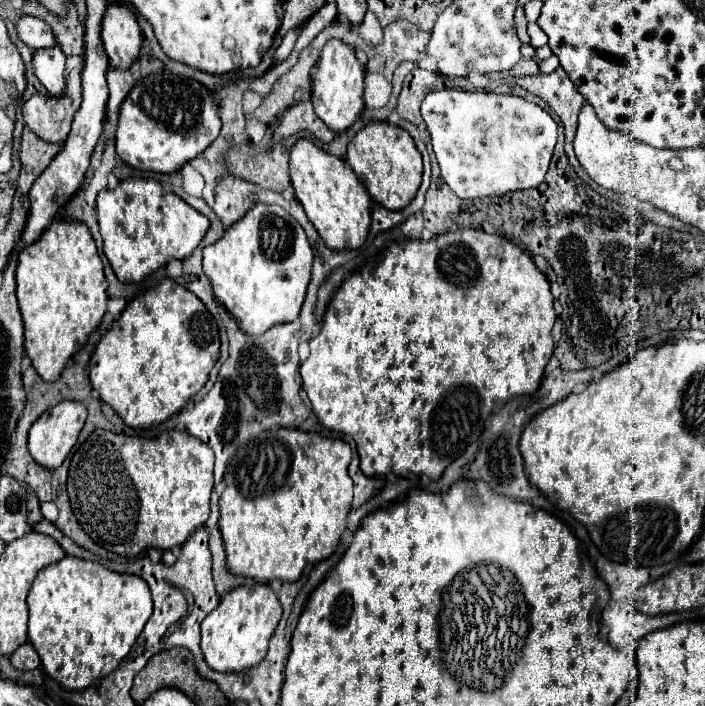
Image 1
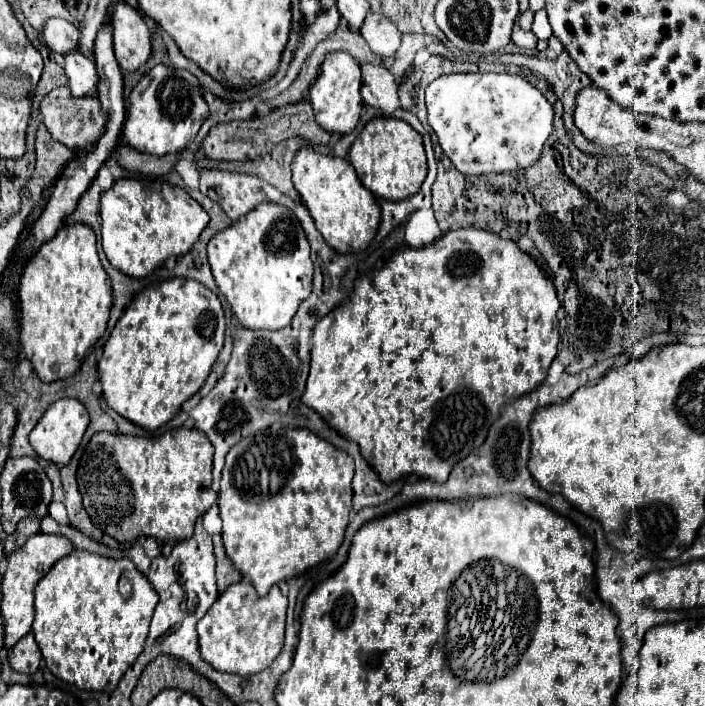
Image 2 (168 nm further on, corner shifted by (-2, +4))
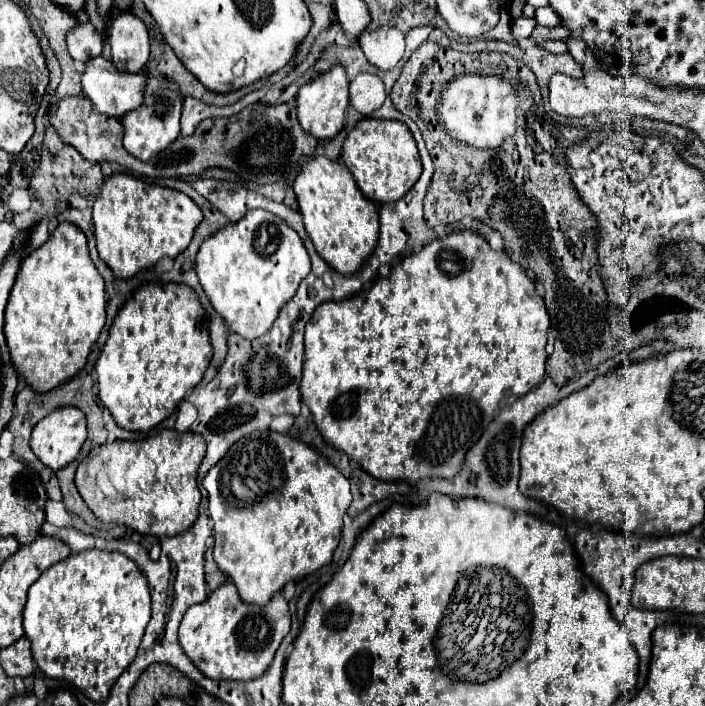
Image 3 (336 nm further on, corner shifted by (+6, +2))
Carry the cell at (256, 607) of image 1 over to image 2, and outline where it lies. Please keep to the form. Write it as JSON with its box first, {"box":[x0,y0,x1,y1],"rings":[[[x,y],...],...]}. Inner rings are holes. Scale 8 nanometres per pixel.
{"box":[197,580,287,676],"rings":[[[249,580],[231,584],[207,610],[197,624],[199,652],[205,662],[215,670],[249,676],[265,670],[281,652],[285,634],[285,610],[287,596],[279,586],[273,586],[267,596],[257,596],[257,590]]]}

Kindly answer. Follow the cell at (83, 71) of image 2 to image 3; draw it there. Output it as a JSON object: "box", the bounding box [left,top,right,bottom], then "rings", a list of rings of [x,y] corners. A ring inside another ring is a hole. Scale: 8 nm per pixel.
{"box":[81,56,149,118],"rings":[[[99,56],[87,62],[81,82],[83,82],[83,94],[91,98],[91,102],[95,102],[95,110],[107,116],[121,118],[123,114],[127,114],[127,110],[133,110],[143,102],[143,88],[147,84],[147,78],[149,78],[147,68],[143,68],[139,74],[127,74],[127,72],[115,70],[115,64],[111,60],[105,60],[103,56]]]}

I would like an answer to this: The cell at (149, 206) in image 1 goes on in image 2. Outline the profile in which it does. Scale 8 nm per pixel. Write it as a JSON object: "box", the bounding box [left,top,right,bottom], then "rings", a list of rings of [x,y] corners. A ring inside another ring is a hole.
{"box":[101,178,209,278],"rings":[[[119,178],[115,184],[101,192],[101,236],[103,236],[103,252],[107,260],[127,276],[143,278],[151,274],[157,266],[161,266],[169,256],[187,254],[197,242],[199,234],[209,224],[207,212],[201,208],[197,200],[193,200],[183,188],[161,182],[161,180],[135,180],[135,178]]]}

